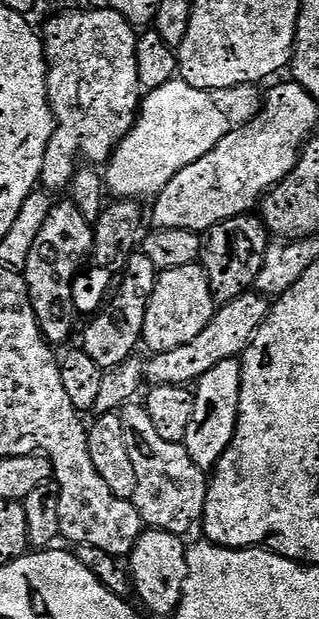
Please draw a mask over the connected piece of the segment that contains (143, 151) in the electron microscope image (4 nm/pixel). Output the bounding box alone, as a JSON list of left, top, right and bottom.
[105,80,261,200]

